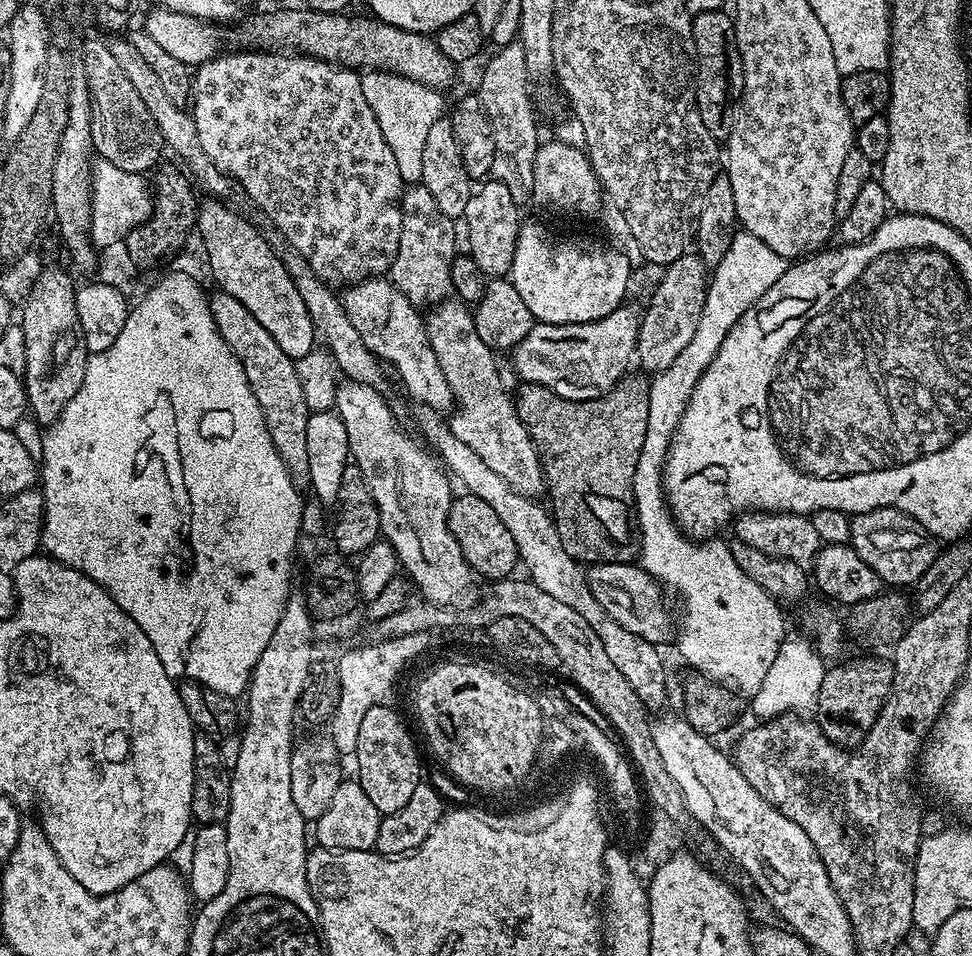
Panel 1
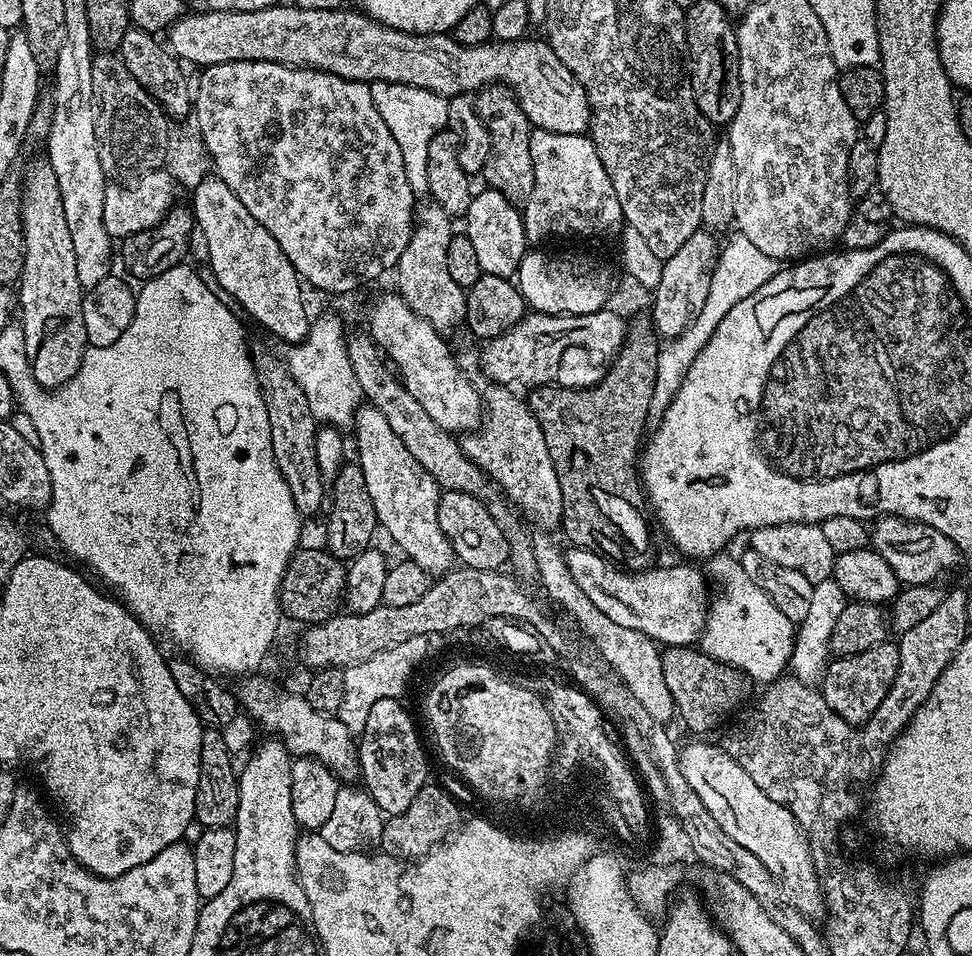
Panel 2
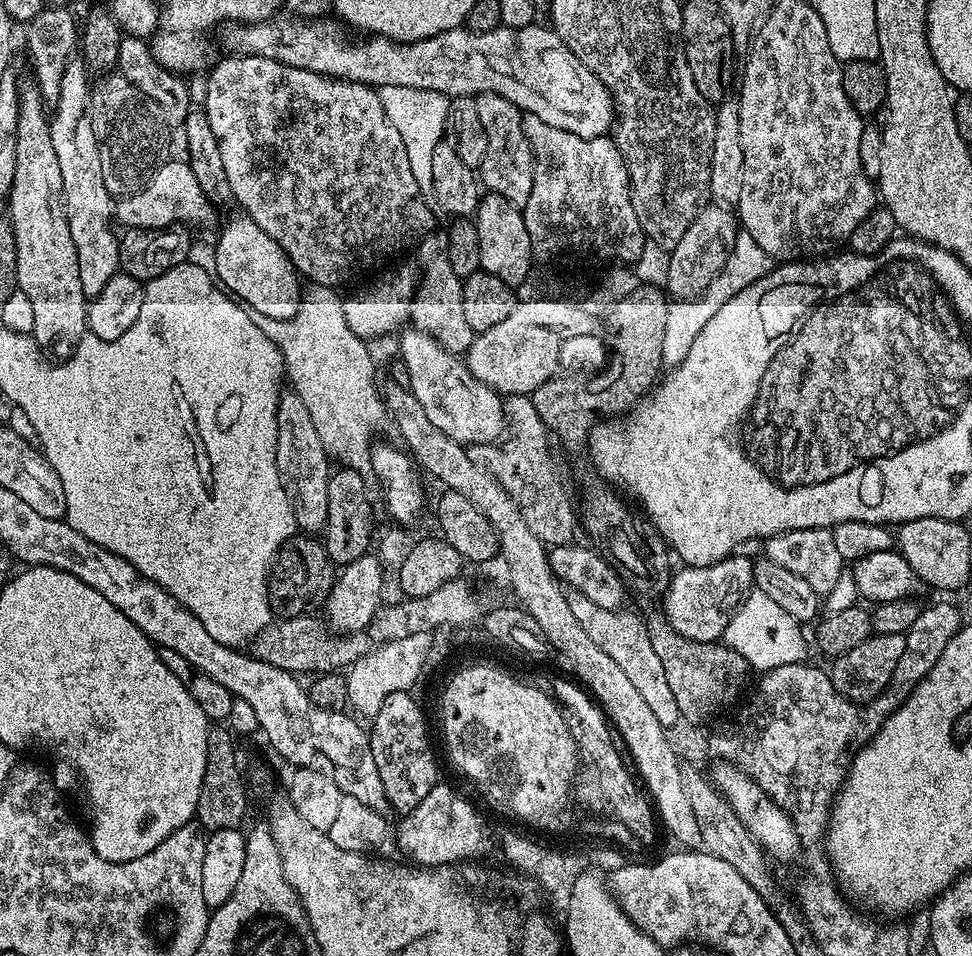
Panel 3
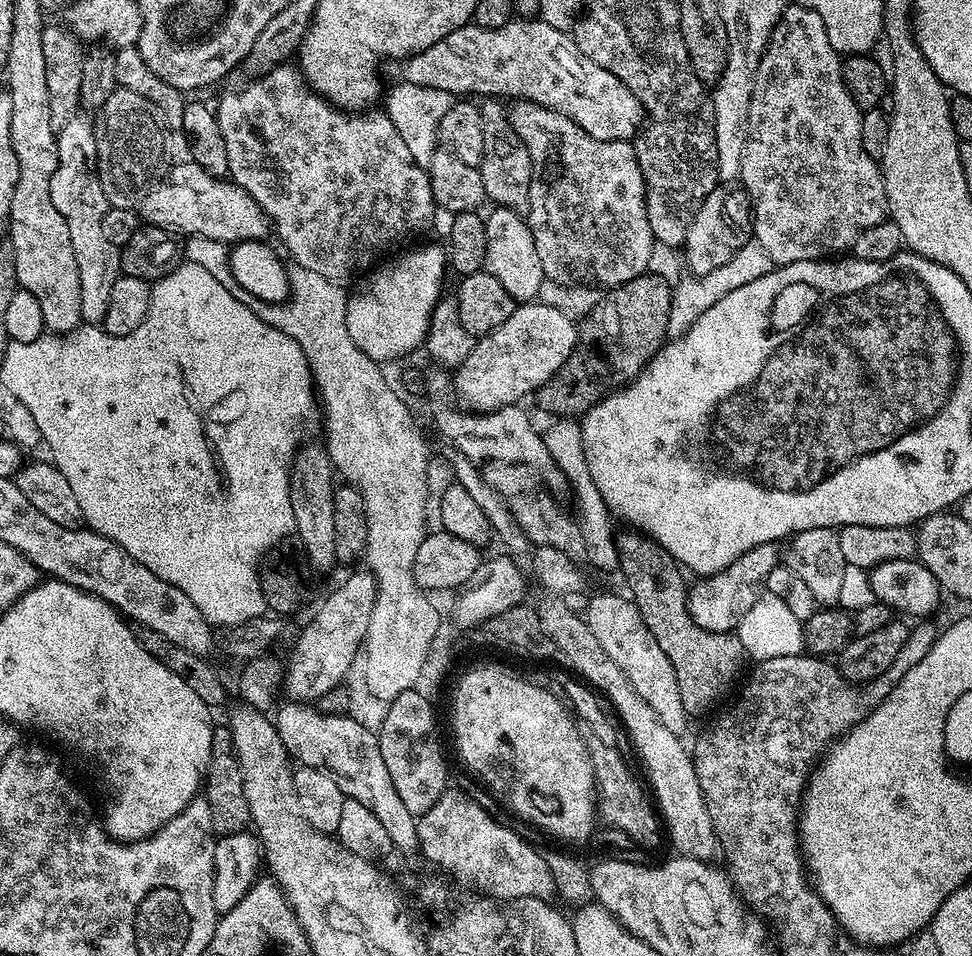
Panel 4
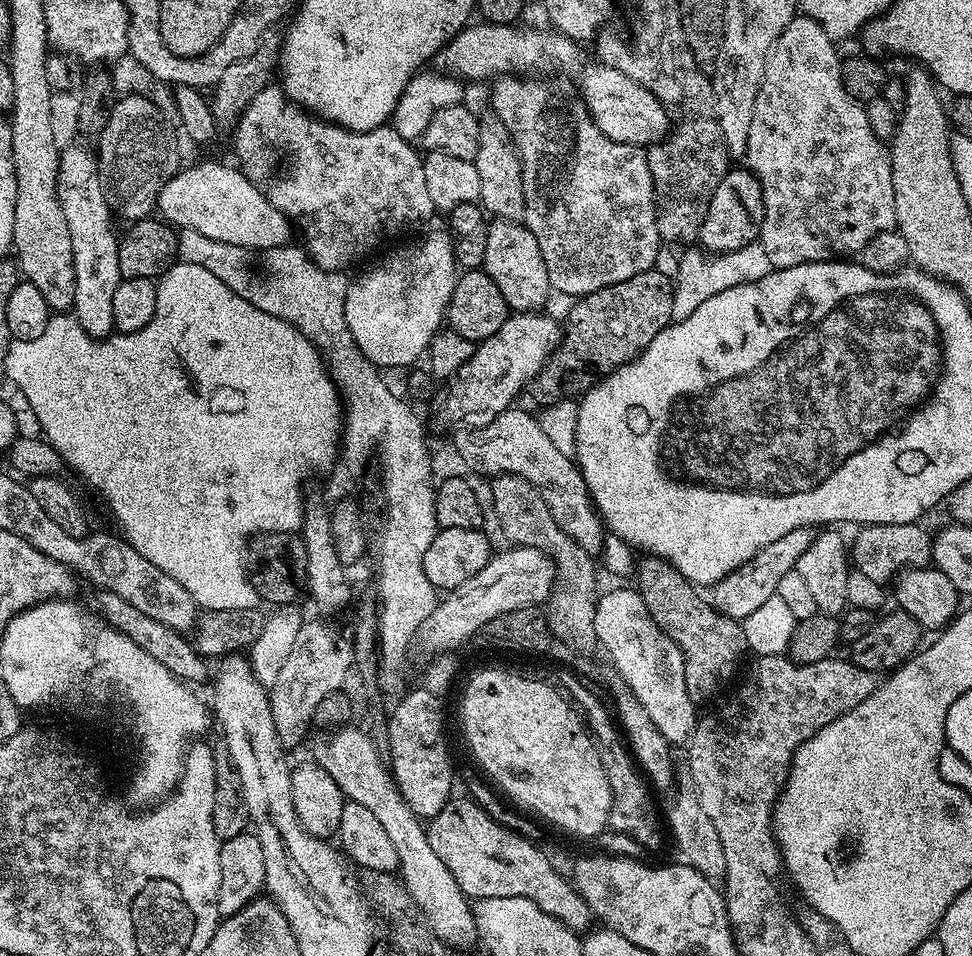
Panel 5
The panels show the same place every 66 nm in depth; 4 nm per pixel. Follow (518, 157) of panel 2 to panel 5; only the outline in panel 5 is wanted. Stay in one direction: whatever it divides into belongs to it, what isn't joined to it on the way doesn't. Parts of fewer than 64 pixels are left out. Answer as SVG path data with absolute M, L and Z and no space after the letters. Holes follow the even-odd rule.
M495 114L480 116L478 126L478 154L474 161L478 170L479 203L485 213L497 220L523 221L526 210L526 194L522 190L522 162L510 138L510 130L502 123L502 118Z

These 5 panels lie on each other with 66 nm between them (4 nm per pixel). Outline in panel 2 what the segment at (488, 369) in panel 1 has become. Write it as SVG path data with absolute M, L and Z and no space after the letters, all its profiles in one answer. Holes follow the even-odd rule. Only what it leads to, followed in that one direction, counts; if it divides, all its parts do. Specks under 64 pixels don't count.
M489 383L482 392L482 419L480 427L467 433L460 440L460 449L475 462L493 485L505 492L503 495L517 509L528 512L541 529L561 527L562 486L558 486L558 474L546 450L546 438L538 418L529 410L527 403L515 396L511 387Z

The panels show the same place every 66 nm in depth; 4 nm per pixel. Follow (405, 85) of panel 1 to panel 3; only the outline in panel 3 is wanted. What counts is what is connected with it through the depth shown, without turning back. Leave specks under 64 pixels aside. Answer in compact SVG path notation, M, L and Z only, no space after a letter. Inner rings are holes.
M382 86L378 91L382 110L386 110L390 126L398 130L398 135L406 145L406 158L421 192L431 193L434 186L434 146L438 146L446 136L449 96L438 94L434 90L414 90L414 86Z

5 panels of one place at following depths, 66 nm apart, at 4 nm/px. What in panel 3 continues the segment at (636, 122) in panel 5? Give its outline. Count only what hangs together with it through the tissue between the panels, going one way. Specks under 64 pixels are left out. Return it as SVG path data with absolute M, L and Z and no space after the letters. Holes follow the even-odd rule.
M291 14L283 16L275 16L269 20L263 20L260 23L237 24L235 22L225 23L220 29L220 38L223 44L233 53L246 56L264 56L267 60L278 61L280 64L294 66L302 70L310 70L317 72L323 76L331 76L333 80L350 80L353 84L367 84L370 88L379 90L382 86L414 86L414 90L434 90L438 94L446 94L449 98L454 96L480 96L484 92L493 92L494 94L502 94L502 98L506 98L510 102L514 102L514 106L518 106L521 113L529 116L537 116L542 118L542 122L546 122L548 126L554 126L558 130L566 130L570 134L578 134L578 138L586 138L587 140L597 140L600 136L608 136L610 129L614 124L614 101L611 92L607 86L599 80L596 75L580 61L570 49L564 45L562 38L551 27L545 26L540 28L539 23L531 24L525 28L505 28L503 26L490 30L489 32L470 32L467 27L461 26L443 32L442 34L434 34L430 38L422 38L418 42L410 42L409 44L400 44L396 40L387 40L384 36L369 35L367 38L356 38L360 40L347 40L340 33L342 24L336 18L321 18L319 20L302 20L299 16Z

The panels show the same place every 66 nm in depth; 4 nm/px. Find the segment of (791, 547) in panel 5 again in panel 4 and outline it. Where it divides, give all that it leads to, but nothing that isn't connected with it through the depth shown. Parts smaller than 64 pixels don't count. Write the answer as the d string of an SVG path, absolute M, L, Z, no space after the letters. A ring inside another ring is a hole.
M776 544L754 546L754 550L746 550L746 554L730 562L726 570L697 579L695 581L697 584L693 583L687 589L687 608L692 615L692 620L708 631L731 633L746 614L746 610L754 606L762 586L768 583L770 570L778 566L776 550L778 550Z

